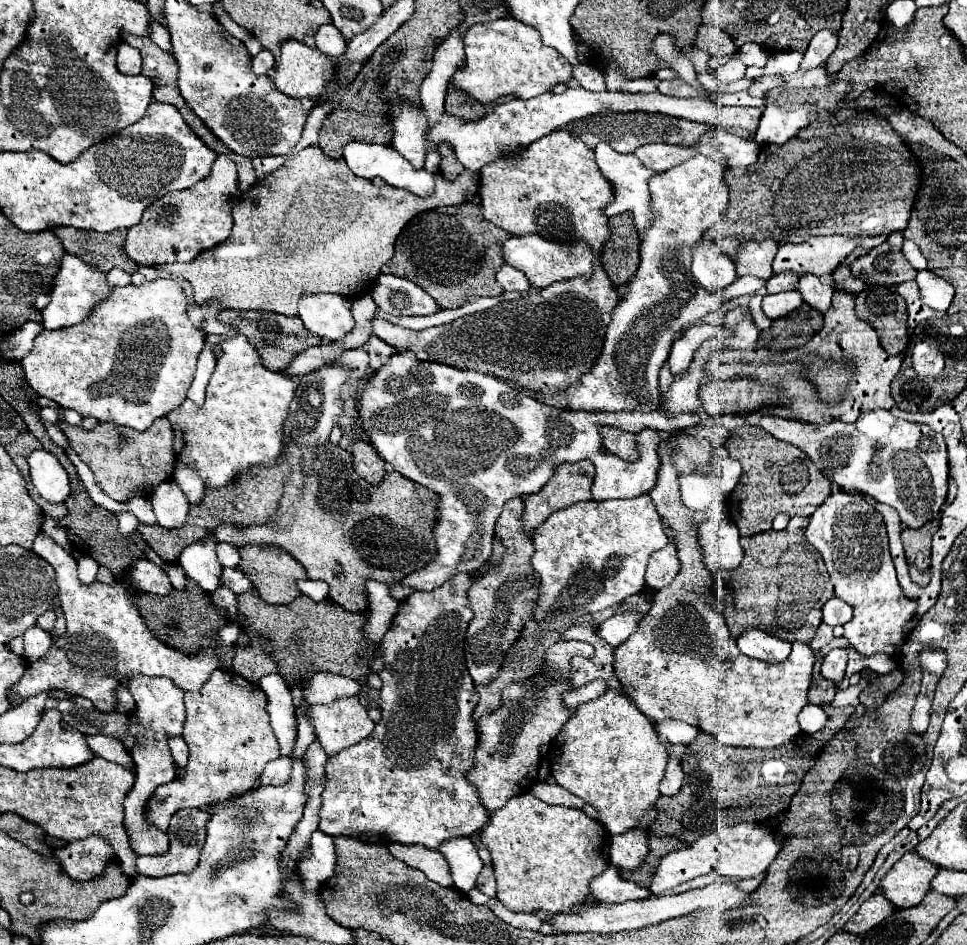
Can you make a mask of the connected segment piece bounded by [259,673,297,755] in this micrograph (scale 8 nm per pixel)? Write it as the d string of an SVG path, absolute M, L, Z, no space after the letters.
M277 673L265 675L259 681L259 687L267 695L267 713L271 717L271 727L281 747L281 755L291 755L297 737L297 721L295 721L295 705L291 701L291 689Z

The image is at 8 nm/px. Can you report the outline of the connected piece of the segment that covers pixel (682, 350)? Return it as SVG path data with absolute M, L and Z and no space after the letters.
M701 323L701 325L695 325L691 329L687 329L679 339L675 339L673 347L671 347L671 353L669 353L669 371L673 375L681 375L683 371L687 371L687 367L691 365L693 361L693 355L695 351L701 347L701 343L705 339L711 339L711 337L717 337L717 335L725 335L725 329L721 325L709 325L709 323Z

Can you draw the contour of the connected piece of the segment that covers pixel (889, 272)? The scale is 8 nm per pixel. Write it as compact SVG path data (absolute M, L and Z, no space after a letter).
M885 243L871 249L849 267L851 273L863 277L867 285L897 285L915 279L915 269L903 257L901 249L889 249Z

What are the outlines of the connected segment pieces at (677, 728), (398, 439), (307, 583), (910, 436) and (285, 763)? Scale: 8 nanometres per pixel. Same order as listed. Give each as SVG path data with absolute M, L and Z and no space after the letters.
M673 721L657 723L655 731L667 743L687 743L687 745L691 745L697 739L697 735L701 733L699 729L695 729L691 725L685 725L685 723L677 723L677 721L675 723Z
M409 351L395 353L389 359L389 363L381 367L381 371L357 379L355 401L359 407L363 431L369 435L369 443L379 453L379 457L391 463L395 471L399 471L403 477L439 495L439 517L433 529L437 541L437 555L427 567L403 579L403 585L409 585L419 591L431 591L457 573L475 573L477 569L481 569L493 553L493 529L503 505L509 499L527 497L539 491L553 477L555 467L565 461L593 461L596 476L591 493L595 501L629 499L649 493L655 487L659 461L625 463L623 459L609 455L603 449L599 427L611 425L621 427L623 431L639 433L647 425L655 425L657 431L671 429L671 433L675 433L697 423L685 421L685 413L673 417L663 409L655 409L653 413L645 415L559 411L537 403L527 391L511 387L503 379L497 379L493 375L483 375L469 369L455 369L451 365L435 361L421 361Z
M303 579L303 581L297 581L297 587L303 595L317 602L326 599L329 594L328 584L321 580Z
M885 409L867 411L855 423L831 421L831 423L825 423L825 425L813 425L813 423L809 425L809 423L799 423L797 419L763 415L759 425L767 433L773 433L775 439L799 447L819 467L819 471L825 477L829 477L833 483L837 483L845 491L859 491L863 495L871 495L879 503L891 505L899 513L901 523L905 527L913 527L913 529L923 527L923 523L931 521L939 513L939 509L945 501L947 479L949 479L945 439L943 439L941 433L935 433L927 425L897 419Z
M279 757L277 761L271 761L265 771L261 773L261 779L257 781L257 787L261 785L283 785L289 781L291 775L291 757Z

